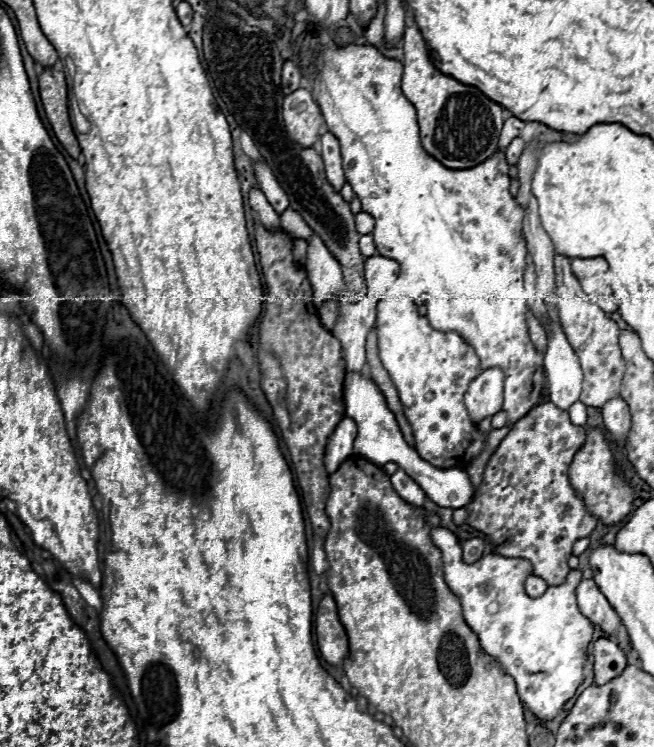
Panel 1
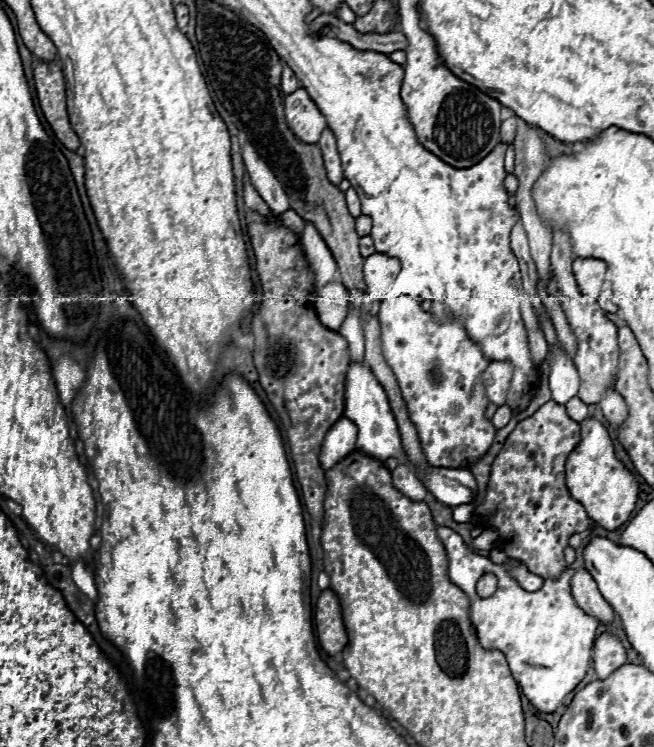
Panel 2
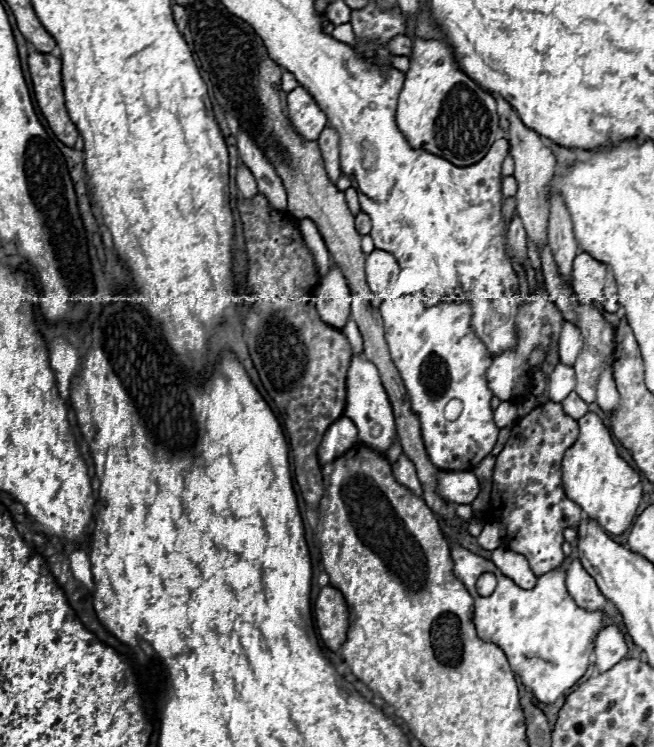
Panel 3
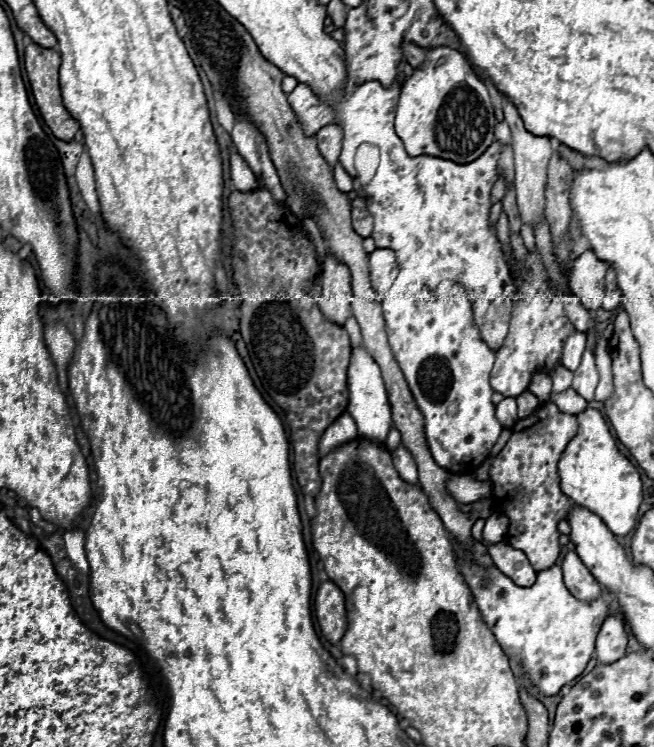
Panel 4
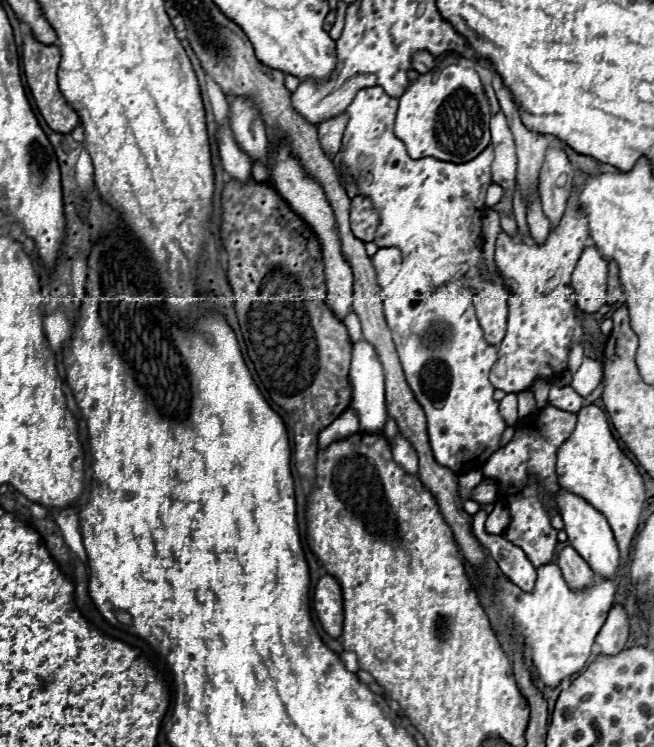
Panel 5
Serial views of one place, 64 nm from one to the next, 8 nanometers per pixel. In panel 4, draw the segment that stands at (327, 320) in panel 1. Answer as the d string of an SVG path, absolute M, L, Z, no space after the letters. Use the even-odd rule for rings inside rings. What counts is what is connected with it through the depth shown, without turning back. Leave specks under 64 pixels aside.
M328 252L322 264L322 294L318 298L318 306L330 322L342 326L352 316L350 300L350 272Z

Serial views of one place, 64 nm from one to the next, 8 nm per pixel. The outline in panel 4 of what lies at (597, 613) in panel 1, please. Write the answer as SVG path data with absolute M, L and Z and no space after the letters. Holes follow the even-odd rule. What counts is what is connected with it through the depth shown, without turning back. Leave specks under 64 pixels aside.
M568 552L564 556L562 572L564 572L566 588L572 592L572 596L580 598L582 602L594 602L596 598L602 596L600 584L596 582L596 578L588 572L588 568L582 564L582 560L574 552Z

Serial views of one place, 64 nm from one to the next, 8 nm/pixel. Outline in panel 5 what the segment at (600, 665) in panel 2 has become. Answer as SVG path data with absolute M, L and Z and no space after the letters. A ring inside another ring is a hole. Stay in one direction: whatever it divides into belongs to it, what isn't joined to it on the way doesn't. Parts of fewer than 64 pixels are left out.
M612 606L604 626L596 636L600 654L620 654L628 640L628 616L624 606Z

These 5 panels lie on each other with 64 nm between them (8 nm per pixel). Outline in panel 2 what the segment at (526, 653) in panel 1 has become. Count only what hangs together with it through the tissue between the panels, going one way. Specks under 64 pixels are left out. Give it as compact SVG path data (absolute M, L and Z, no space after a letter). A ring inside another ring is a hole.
M440 526L436 532L448 554L450 582L470 600L468 616L478 632L480 644L486 650L500 650L530 704L542 714L552 714L586 676L598 630L598 620L584 614L572 598L570 581L575 570L568 568L558 580L546 580L538 592L526 592L512 576L512 567L517 560L496 564L488 556L472 554L454 530ZM484 574L494 574L498 578L498 588L488 598L476 594L476 582Z

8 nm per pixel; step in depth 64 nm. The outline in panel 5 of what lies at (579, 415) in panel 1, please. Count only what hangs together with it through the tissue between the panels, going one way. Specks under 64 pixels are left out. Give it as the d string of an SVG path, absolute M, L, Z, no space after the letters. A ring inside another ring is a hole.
M552 386L548 400L552 406L556 406L564 412L572 412L572 414L576 414L584 406L584 398L580 394L576 394L570 386L566 386L566 388Z

